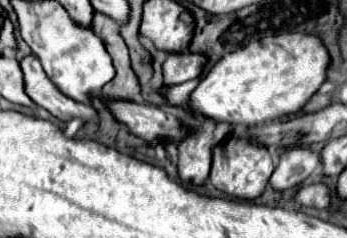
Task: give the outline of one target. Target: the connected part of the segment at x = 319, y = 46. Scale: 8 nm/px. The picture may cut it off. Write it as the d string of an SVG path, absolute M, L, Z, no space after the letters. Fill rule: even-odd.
M282 33L276 37L264 37L260 41L252 41L252 45L246 45L244 49L224 55L192 93L190 109L214 121L226 121L230 125L242 125L242 127L258 125L266 119L292 115L298 113L322 87L322 83L328 79L328 67L330 67L330 53L324 41L320 41L320 37L316 35Z

